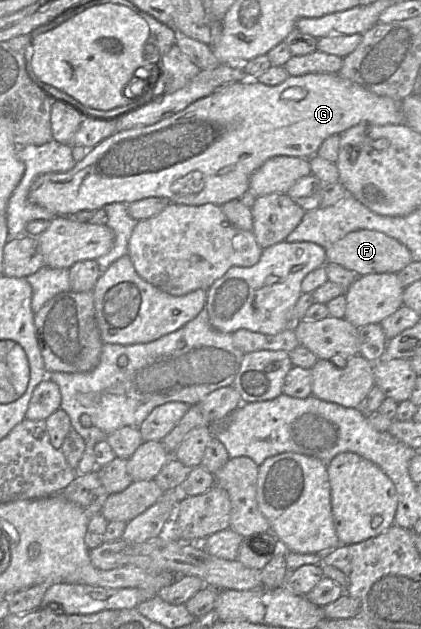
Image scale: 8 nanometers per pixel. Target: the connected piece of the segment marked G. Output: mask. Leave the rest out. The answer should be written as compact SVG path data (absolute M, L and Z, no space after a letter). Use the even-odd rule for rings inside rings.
M309 73L301 76L289 76L284 82L275 86L266 85L253 79L246 79L242 82L227 84L211 95L200 98L184 110L155 124L113 133L94 147L89 148L86 156L82 160L77 161L70 170L66 172L45 173L38 176L31 185L29 200L49 210L55 216L70 216L79 211L96 211L110 203L130 204L149 197L164 197L175 204L199 206L212 203L221 206L233 199L239 199L247 192L252 174L268 159L275 156L295 156L309 159L316 155L325 139L334 134L341 134L361 122L374 125L404 124L401 101L372 93L362 86L341 77L338 73Z

